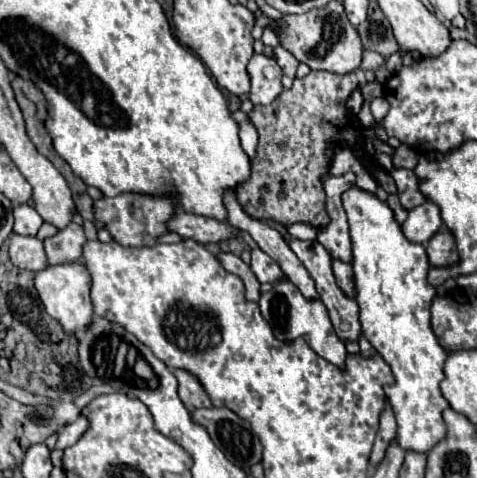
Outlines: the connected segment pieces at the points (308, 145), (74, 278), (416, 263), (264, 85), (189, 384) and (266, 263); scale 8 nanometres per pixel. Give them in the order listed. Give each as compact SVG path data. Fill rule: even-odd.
M310 72L304 78L296 78L292 88L284 90L272 104L252 108L248 120L258 130L258 148L252 158L250 178L236 186L236 196L252 218L274 220L284 226L288 226L288 222L306 222L314 228L326 226L328 214L324 210L320 176L328 172L338 142L346 142L354 148L388 194L396 192L392 176L374 166L372 158L362 152L362 126L358 118L346 110L346 100L354 88L358 88L356 72Z
M66 262L56 266L46 266L44 270L38 270L34 274L34 288L38 292L40 302L44 304L46 312L56 318L68 334L74 334L76 330L84 330L88 322L92 322L92 302L88 298L88 286L90 286L88 270L82 262Z
M352 184L342 194L342 206L348 216L350 240L352 240L352 270L354 270L354 288L356 302L360 306L360 324L362 334L370 340L376 352L388 362L392 368L394 384L384 386L386 396L390 398L396 422L398 422L398 444L404 450L420 450L428 452L440 438L444 438L444 422L440 422L440 414L448 408L446 398L440 394L440 382L444 378L444 358L446 350L438 344L432 326L430 326L430 304L436 296L436 288L426 282L426 274L430 270L430 262L422 244L412 244L404 238L400 224L394 218L394 210L380 200L376 194L366 192Z
M254 54L252 60L248 62L248 74L250 74L250 100L252 104L268 104L272 102L282 88L282 70L276 64L276 60L264 56L264 54Z
M174 370L174 374L176 374L178 384L180 384L180 388L178 388L180 400L188 408L192 408L192 410L196 410L196 408L212 408L212 402L208 398L208 394L204 392L200 382L190 372L186 372L186 370Z
M260 248L252 250L252 272L256 274L256 278L264 284L264 282L278 282L280 278L284 278L280 266L276 266L276 262L272 262L272 258L268 254L264 254Z

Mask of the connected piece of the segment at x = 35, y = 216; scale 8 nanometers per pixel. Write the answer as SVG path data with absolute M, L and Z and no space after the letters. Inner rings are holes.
M20 204L14 206L14 232L16 234L28 234L28 236L36 236L36 232L42 226L42 218L40 214L28 206L28 204Z

